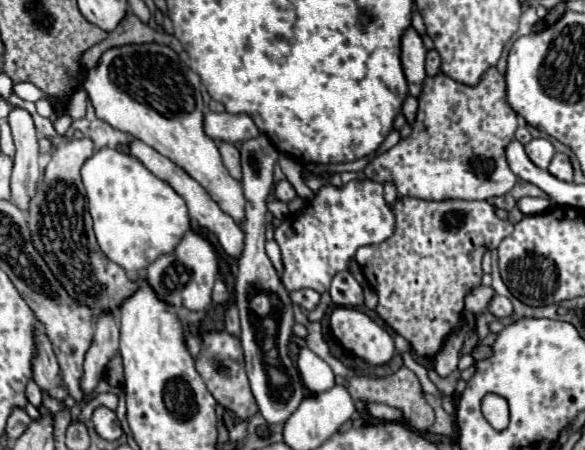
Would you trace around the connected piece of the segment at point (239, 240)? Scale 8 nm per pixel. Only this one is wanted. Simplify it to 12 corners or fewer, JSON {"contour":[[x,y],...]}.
{"contour":[[143,141],[129,145],[153,175],[185,199],[189,217],[215,233],[229,257],[245,231],[181,167]]}

